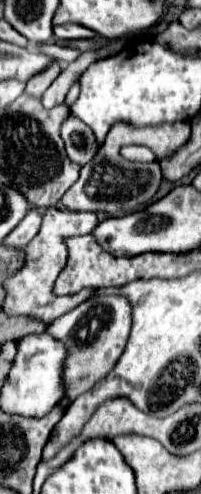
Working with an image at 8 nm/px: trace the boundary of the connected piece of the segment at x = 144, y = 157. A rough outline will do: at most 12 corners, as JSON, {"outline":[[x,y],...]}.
{"outline":[[123,146],[121,156],[135,162],[151,162],[157,156],[147,146]]}

